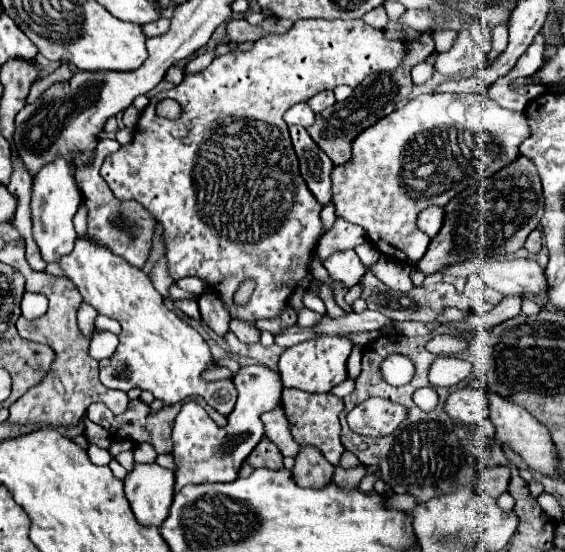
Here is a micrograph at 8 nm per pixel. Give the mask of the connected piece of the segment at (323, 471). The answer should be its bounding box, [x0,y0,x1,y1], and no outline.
[292,447,334,489]

